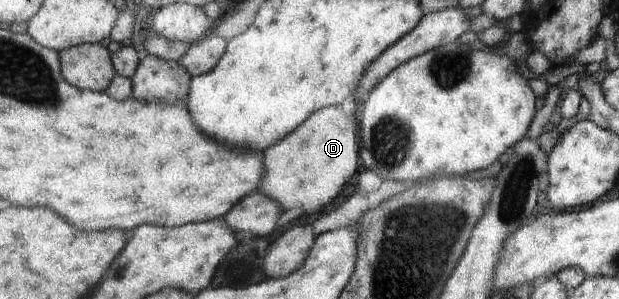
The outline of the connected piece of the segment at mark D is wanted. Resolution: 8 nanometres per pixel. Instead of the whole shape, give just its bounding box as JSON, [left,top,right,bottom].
[257,104,360,214]

